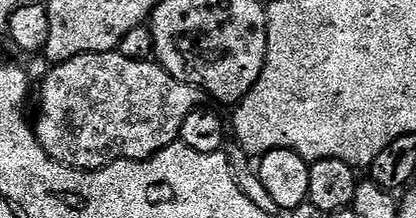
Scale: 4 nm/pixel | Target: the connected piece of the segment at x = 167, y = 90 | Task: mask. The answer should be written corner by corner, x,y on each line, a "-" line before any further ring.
119,51
78,55
61,65
52,65
40,85
40,110
34,128
38,143
58,163
75,169
101,169
116,161
145,161
158,151
177,144
180,128
190,111
205,104
203,89
174,79
155,60
126,59

